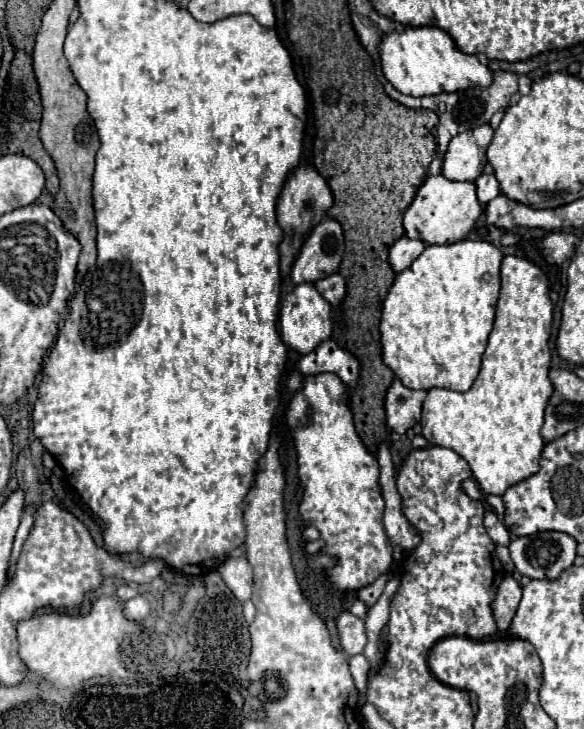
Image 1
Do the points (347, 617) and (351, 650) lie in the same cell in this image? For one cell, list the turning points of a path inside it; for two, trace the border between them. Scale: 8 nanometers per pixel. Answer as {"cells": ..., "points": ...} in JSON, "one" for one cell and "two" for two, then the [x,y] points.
{"cells":"one","points":[[341,626]]}

